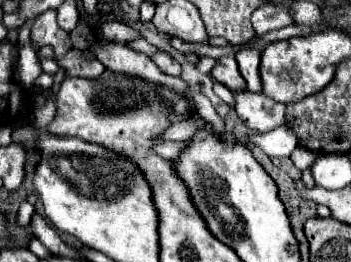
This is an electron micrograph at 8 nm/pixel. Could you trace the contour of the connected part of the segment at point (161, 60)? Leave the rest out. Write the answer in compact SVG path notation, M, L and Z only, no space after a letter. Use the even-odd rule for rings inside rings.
M159 52L159 54L155 54L151 60L161 68L161 72L165 72L165 74L169 74L169 76L181 76L181 64L179 64L175 58L171 58L169 54Z

